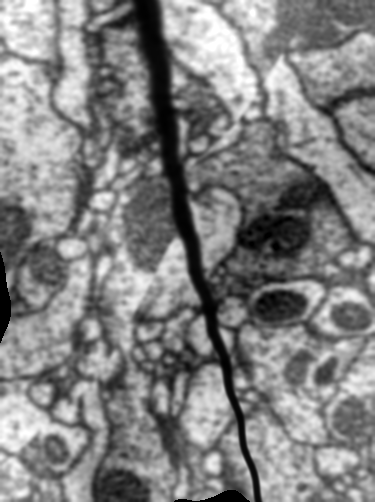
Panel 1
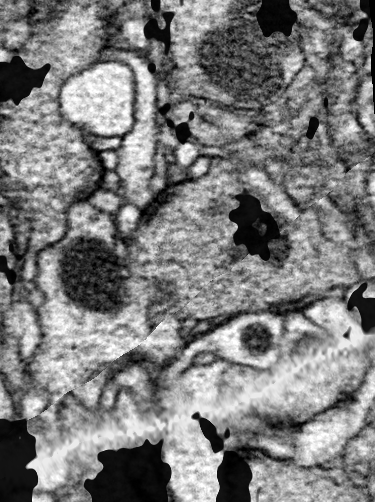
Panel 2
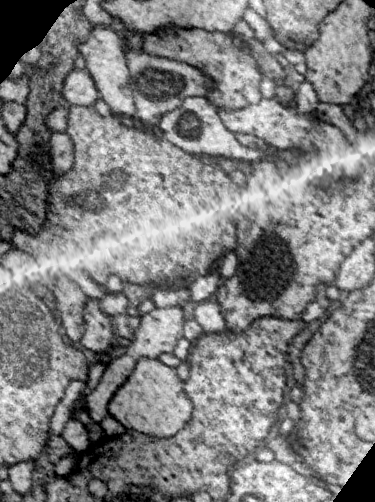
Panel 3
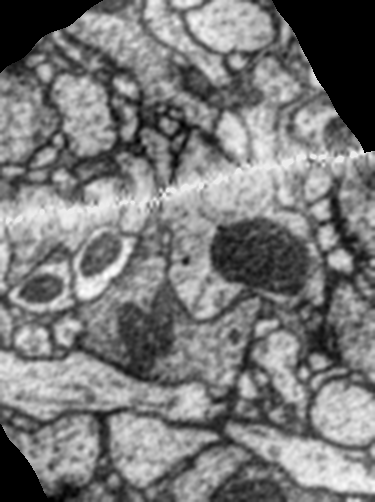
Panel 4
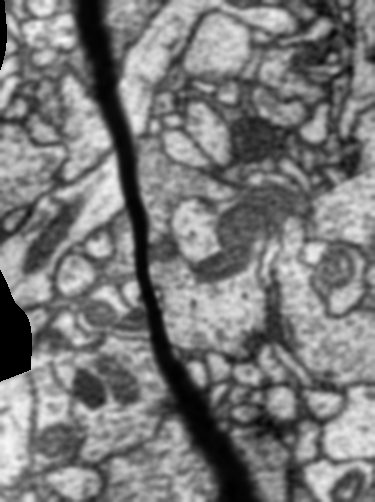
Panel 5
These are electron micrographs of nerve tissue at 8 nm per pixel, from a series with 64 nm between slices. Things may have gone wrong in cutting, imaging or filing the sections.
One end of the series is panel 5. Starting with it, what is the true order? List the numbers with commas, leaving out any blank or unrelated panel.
5, 1, 4, 2, 3

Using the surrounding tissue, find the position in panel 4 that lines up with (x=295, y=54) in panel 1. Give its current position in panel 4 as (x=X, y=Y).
(x=246, y=462)

